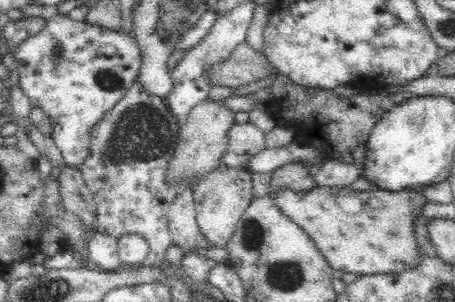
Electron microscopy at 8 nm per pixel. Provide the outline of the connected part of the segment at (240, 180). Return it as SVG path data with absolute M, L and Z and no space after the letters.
M222 163L192 187L197 224L211 246L225 246L236 224L247 210L252 192L252 172L247 167L229 167Z

